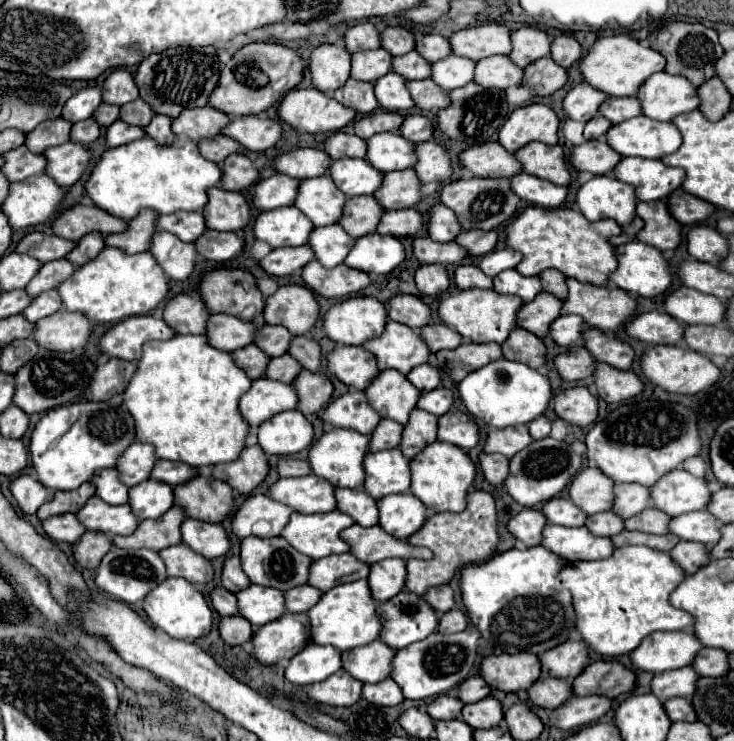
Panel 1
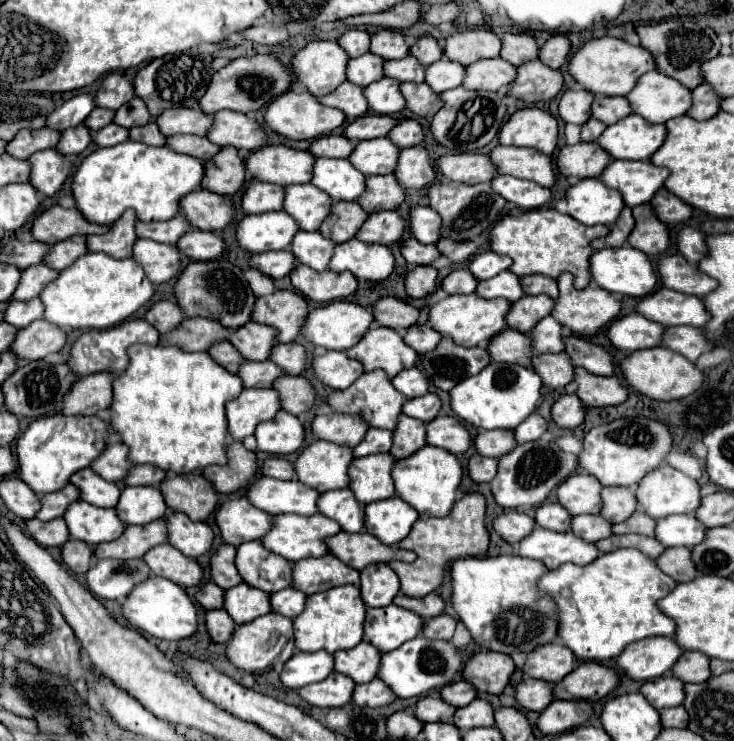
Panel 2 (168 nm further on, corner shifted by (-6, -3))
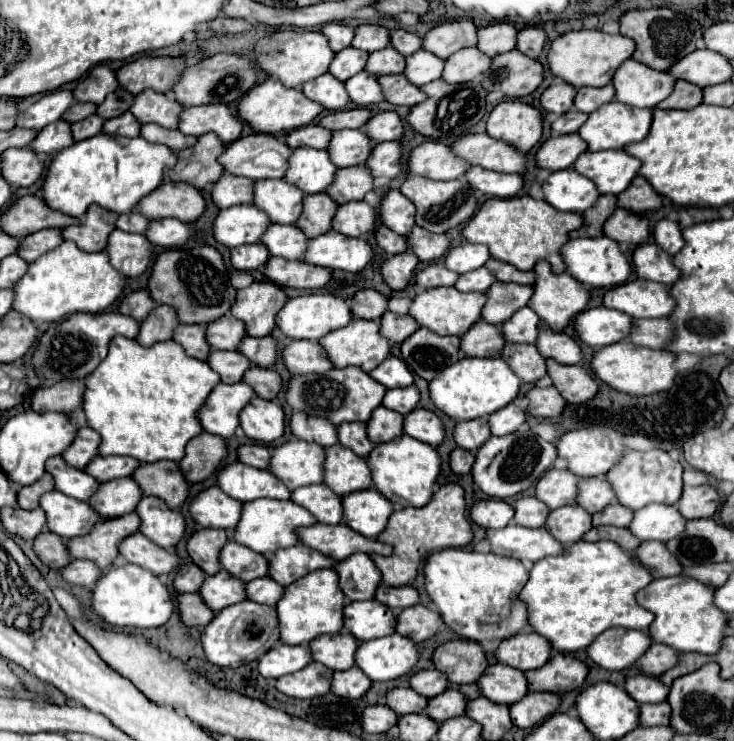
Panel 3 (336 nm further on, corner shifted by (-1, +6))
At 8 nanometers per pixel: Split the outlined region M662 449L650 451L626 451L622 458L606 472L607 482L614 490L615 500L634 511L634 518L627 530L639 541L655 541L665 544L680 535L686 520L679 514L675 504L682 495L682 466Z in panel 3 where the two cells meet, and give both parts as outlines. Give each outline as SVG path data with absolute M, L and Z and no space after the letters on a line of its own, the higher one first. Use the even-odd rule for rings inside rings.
M662 449L650 451L626 451L622 458L606 472L607 482L614 490L615 500L631 511L637 511L651 503L672 505L682 495L682 466Z
M651 503L634 511L634 518L627 530L639 541L655 541L665 544L680 535L686 520L675 506Z

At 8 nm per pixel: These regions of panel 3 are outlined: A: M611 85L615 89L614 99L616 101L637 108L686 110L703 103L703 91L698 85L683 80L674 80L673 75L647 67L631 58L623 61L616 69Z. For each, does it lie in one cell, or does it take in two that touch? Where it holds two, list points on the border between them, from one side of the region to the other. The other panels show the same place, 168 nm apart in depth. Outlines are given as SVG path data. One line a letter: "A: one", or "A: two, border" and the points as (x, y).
A: two, border (675, 80), (669, 94), (656, 107)

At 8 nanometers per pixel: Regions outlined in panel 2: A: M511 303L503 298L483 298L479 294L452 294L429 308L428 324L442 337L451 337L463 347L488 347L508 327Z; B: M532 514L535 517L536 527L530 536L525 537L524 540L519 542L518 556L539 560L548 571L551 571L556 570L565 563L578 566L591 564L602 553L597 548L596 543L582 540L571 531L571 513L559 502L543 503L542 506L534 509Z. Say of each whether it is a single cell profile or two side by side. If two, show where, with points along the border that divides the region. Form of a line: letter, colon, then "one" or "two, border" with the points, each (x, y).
A: one
B: two, border (536, 525), (538, 524), (541, 527), (547, 527), (554, 531), (570, 531)

